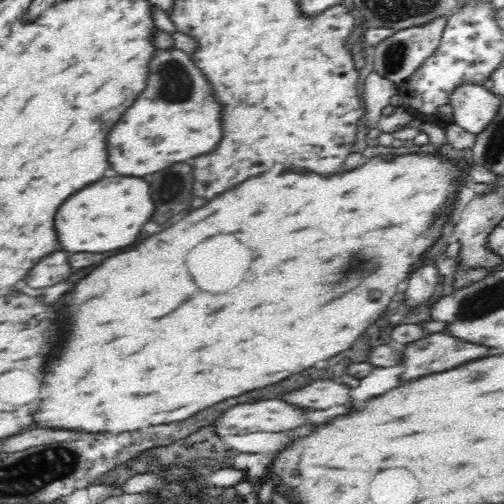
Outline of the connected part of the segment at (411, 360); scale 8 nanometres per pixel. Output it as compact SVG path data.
M449 332L432 333L426 338L406 345L403 350L404 362L401 365L401 376L402 378L422 378L422 376L428 376L428 374L452 370L452 368L458 368L458 366L468 364L472 360L480 360L484 356L490 356L490 352L492 352L492 348L488 348L484 344L466 342L458 336L452 336Z

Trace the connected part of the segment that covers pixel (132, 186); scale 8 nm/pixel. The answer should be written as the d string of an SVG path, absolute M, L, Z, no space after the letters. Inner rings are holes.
M114 176L100 180L68 200L58 212L58 238L68 252L110 252L134 244L144 224L156 214L150 182L136 176Z

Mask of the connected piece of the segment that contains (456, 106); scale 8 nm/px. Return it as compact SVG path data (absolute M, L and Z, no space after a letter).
M462 82L452 88L448 103L452 106L453 122L475 135L494 118L494 112L500 104L500 95L484 84Z

